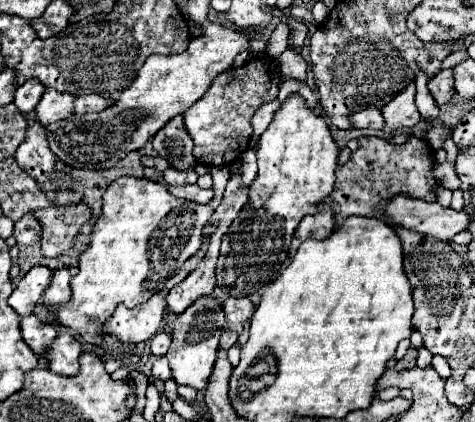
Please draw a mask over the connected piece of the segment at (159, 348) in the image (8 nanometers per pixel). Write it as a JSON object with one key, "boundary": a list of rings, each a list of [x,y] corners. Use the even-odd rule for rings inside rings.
{"boundary":[[[167,332],[155,334],[153,340],[151,340],[151,354],[153,356],[165,356],[169,346],[171,346],[171,336]]]}

